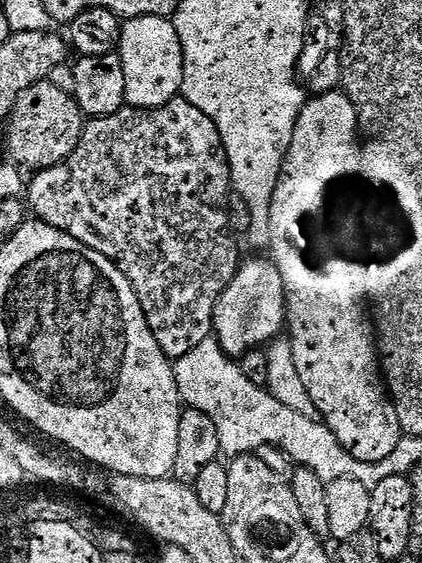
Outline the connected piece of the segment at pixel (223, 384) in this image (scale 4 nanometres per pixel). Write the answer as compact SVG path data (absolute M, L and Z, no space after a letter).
M208 339L202 341L193 351L189 351L184 357L174 362L175 378L179 388L179 396L190 408L200 409L217 427L219 447L224 454L251 455L255 449L263 446L275 446L281 452L287 454L296 466L308 469L316 473L324 483L352 477L358 481L378 481L383 477L383 469L379 469L378 461L355 461L339 446L335 437L327 430L322 420L315 417L306 417L300 413L294 413L285 403L281 403L276 397L271 396L266 388L258 389L241 370L236 362L228 357L220 348L218 341Z

